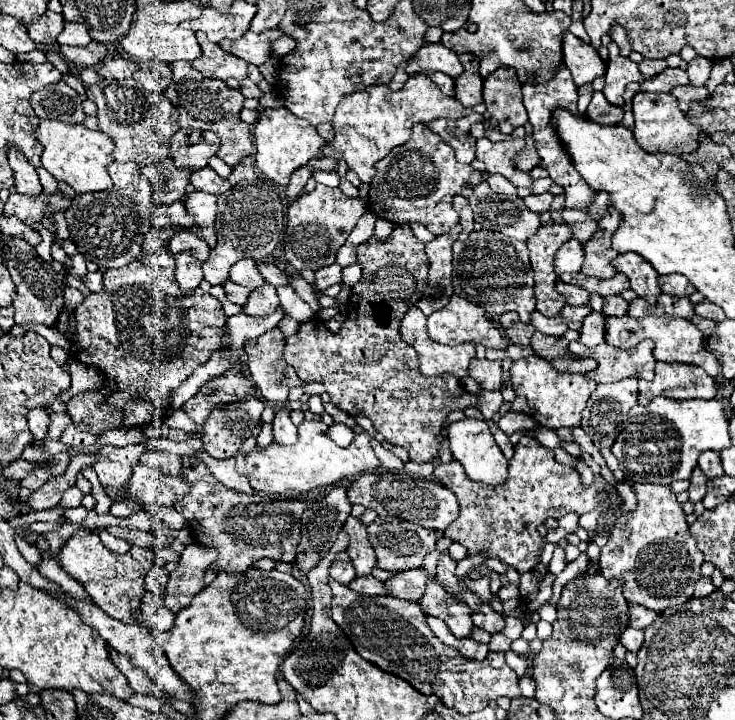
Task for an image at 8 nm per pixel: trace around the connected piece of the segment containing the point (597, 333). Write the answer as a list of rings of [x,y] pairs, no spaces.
[[[591,312],[583,320],[579,342],[585,346],[597,346],[597,344],[605,342],[605,318],[607,316],[603,312]]]

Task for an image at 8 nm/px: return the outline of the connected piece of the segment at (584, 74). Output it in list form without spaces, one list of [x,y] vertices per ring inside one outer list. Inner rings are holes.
[[[569,30],[563,34],[563,62],[571,70],[577,86],[593,82],[597,76],[605,74],[605,62],[599,58],[599,54]]]

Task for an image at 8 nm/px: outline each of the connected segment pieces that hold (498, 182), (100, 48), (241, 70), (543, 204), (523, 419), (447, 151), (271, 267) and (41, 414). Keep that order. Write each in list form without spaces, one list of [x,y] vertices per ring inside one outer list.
[[[489,176],[487,184],[491,186],[493,192],[505,194],[505,196],[517,196],[517,188],[505,178],[505,176]]]
[[[91,40],[85,48],[61,46],[59,52],[61,52],[69,62],[73,62],[73,64],[77,64],[77,66],[93,66],[93,68],[95,68],[95,66],[105,58],[107,48],[105,48],[105,44]]]
[[[197,32],[197,40],[201,46],[201,56],[188,63],[207,78],[217,78],[231,88],[239,88],[241,80],[247,78],[247,62],[241,62],[241,58],[221,50],[219,44],[209,42],[203,32]]]
[[[531,194],[527,198],[523,198],[525,206],[529,206],[529,210],[537,210],[537,212],[547,212],[551,208],[553,202],[553,194]]]
[[[507,412],[501,420],[499,420],[499,428],[505,432],[505,434],[513,434],[517,430],[537,430],[537,422],[525,414],[525,412]]]
[[[427,124],[413,126],[413,136],[401,146],[395,146],[383,160],[377,162],[377,174],[371,182],[367,208],[379,218],[393,224],[421,222],[435,236],[449,232],[457,222],[459,214],[453,210],[453,196],[469,198],[473,188],[483,182],[479,170],[471,164],[461,164],[453,148],[449,148]]]
[[[261,262],[257,268],[259,268],[261,276],[263,276],[269,284],[273,284],[273,286],[289,286],[289,276],[287,276],[287,272],[279,270],[273,262]]]
[[[33,408],[27,414],[27,422],[29,422],[29,430],[33,434],[35,440],[45,438],[45,430],[47,430],[47,422],[49,422],[49,412],[45,408]]]

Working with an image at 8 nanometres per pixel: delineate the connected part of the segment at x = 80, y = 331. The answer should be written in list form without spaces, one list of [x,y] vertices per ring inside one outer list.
[[[169,250],[141,254],[129,266],[107,270],[103,274],[103,288],[91,292],[75,308],[77,334],[73,336],[73,354],[79,362],[99,368],[105,374],[105,388],[77,394],[67,402],[67,414],[73,422],[87,422],[95,434],[111,428],[135,428],[163,418],[167,398],[195,368],[205,364],[221,346],[223,334],[223,306],[207,292],[183,294],[175,280],[175,258]]]

